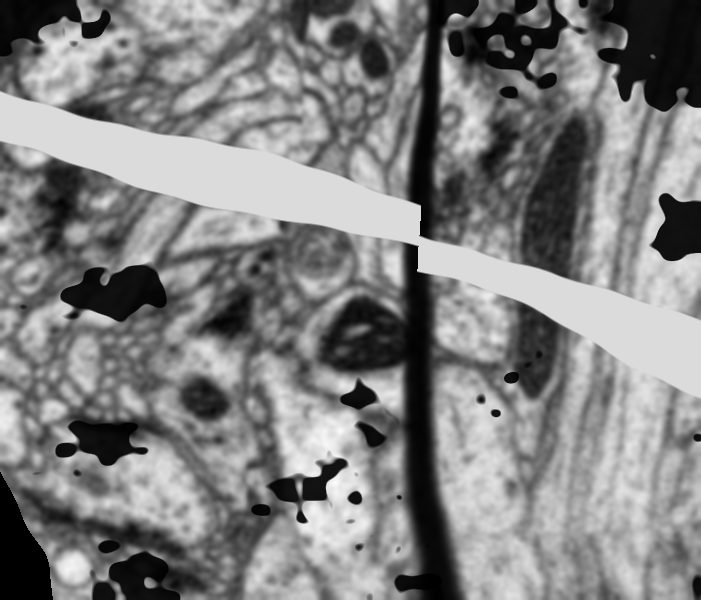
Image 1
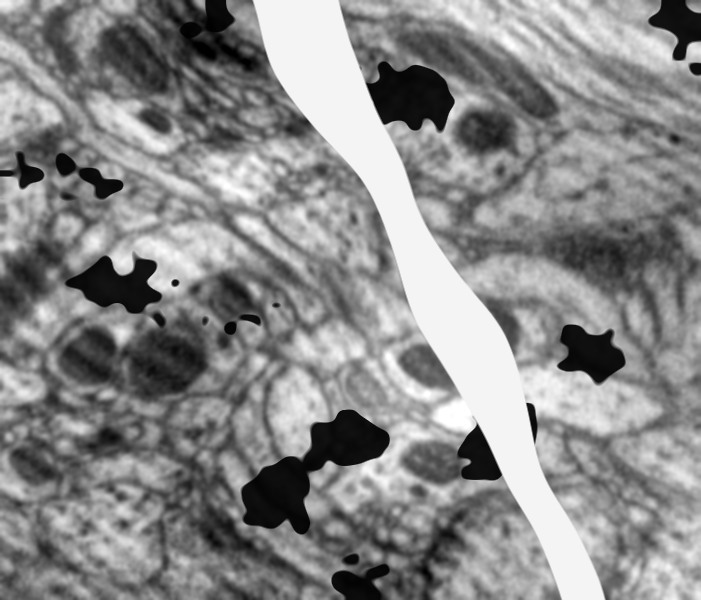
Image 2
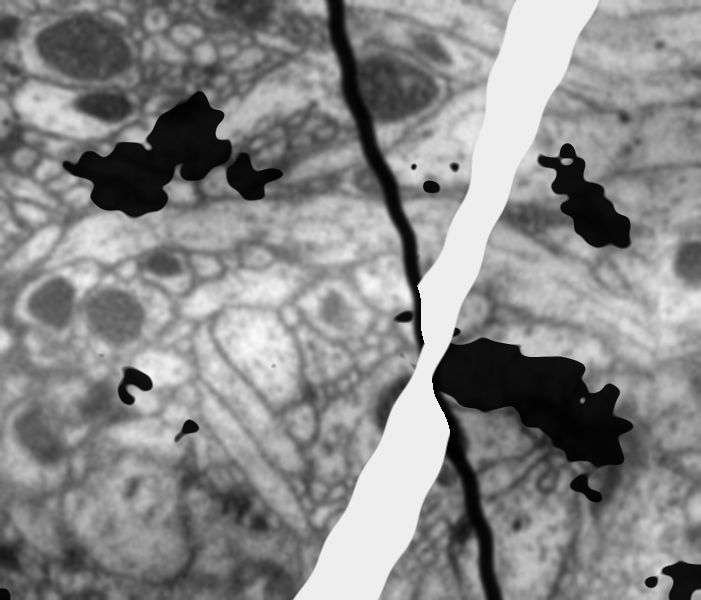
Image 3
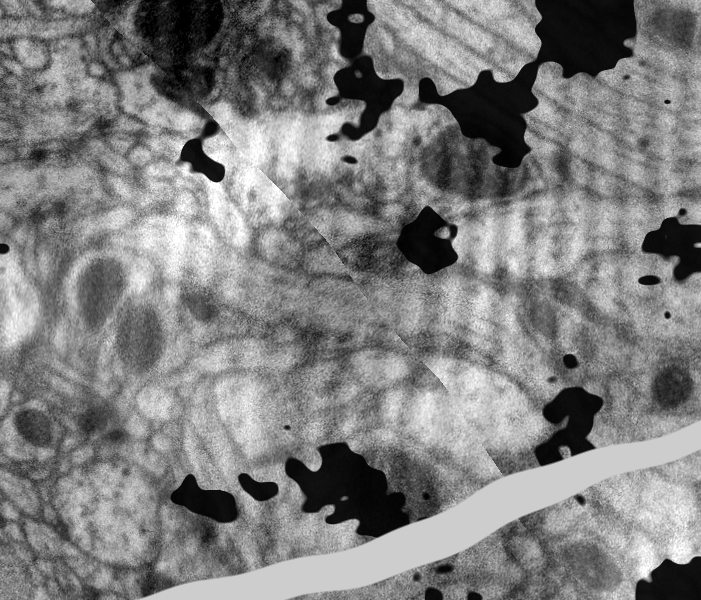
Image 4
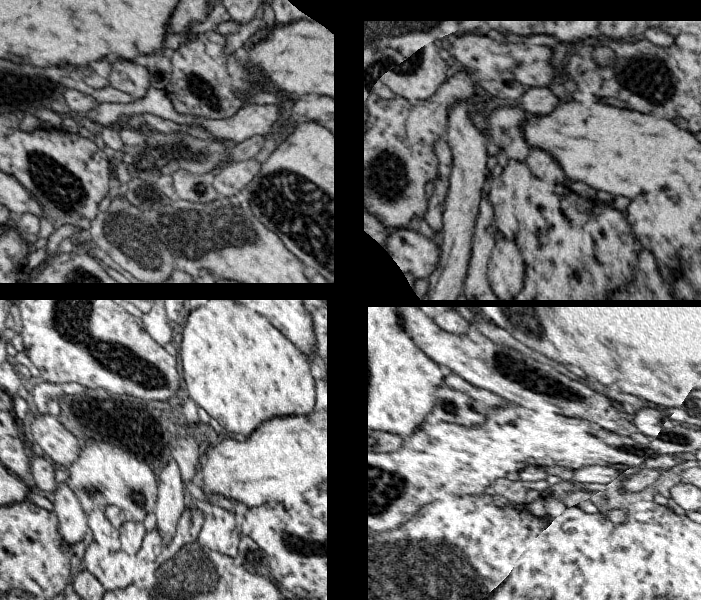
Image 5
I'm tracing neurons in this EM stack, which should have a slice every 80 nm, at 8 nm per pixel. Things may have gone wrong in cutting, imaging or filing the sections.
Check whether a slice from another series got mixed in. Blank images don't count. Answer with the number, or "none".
5

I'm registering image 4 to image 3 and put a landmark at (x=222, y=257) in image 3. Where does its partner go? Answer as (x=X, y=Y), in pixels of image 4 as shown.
(x=252, y=322)

